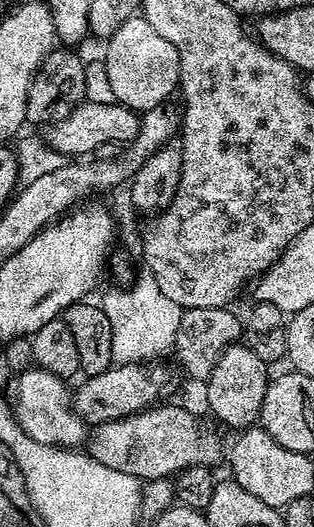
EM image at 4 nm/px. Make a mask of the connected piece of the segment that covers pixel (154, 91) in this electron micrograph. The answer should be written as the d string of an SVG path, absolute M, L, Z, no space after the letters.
M135 16L124 20L120 28L105 43L106 55L104 61L108 72L108 81L112 84L117 103L127 106L135 112L154 110L163 105L170 93L179 89L178 53L148 20Z

